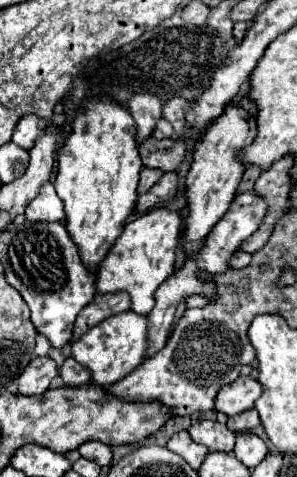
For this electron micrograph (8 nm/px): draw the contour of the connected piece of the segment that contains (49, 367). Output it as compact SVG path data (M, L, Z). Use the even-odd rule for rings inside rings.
M35 356L19 376L19 394L43 394L57 376L57 364L49 356Z

